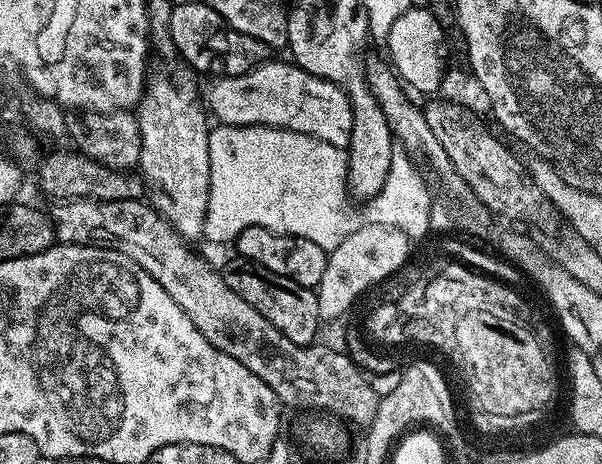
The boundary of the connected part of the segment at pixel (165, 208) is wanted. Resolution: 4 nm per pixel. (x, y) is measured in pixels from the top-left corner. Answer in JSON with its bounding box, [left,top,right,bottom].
[134,60,210,234]

